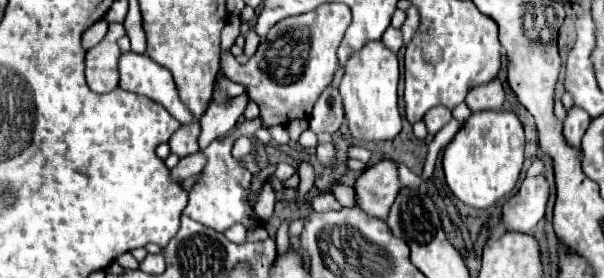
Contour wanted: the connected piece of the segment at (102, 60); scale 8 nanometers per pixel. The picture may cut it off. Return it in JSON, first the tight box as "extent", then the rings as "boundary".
{"extent":[85,23,125,93],"boundary":[[[109,23],[109,31],[105,39],[87,51],[85,55],[85,77],[87,85],[95,93],[109,93],[117,87],[119,71],[117,63],[121,57],[121,49],[117,41],[125,35],[123,23]]]}

